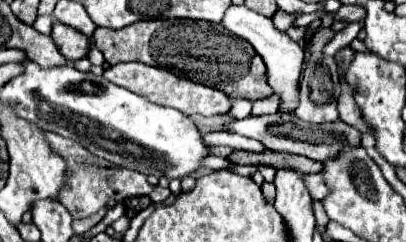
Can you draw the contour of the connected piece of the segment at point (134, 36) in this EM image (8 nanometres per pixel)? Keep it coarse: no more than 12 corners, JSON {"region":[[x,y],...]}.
{"region":[[222,24],[96,28],[108,64],[136,60],[254,102],[264,62]]}

